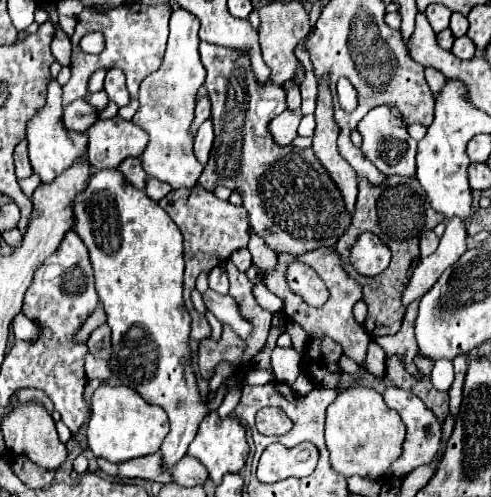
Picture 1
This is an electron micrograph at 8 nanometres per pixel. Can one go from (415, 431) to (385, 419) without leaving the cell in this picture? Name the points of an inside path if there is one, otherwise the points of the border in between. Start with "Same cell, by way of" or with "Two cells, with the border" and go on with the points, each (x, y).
Two cells, with the border (383, 395), (384, 402), (388, 405), (388, 408), (395, 410), (400, 415), (406, 427), (402, 455), (399, 455), (392, 465)

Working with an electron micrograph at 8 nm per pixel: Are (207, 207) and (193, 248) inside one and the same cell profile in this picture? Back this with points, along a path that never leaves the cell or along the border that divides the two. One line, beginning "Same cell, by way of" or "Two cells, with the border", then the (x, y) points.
Same cell, by way of (214, 221), (199, 242)

